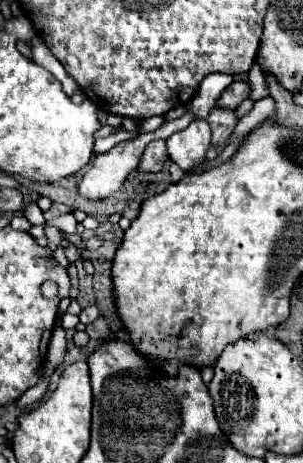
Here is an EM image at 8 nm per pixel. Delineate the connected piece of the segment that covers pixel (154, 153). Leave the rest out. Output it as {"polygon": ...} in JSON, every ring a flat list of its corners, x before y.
{"polygon":[[158,139,158,141,152,141,152,143,146,147,146,151,144,151,142,159,140,159,138,171,154,173,154,165,158,165,158,163,164,163,166,159,168,159,168,155,166,155,166,145,164,145,164,141,162,141,162,139]]}

